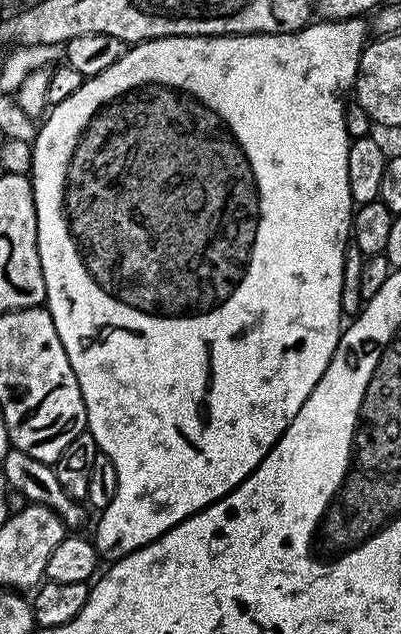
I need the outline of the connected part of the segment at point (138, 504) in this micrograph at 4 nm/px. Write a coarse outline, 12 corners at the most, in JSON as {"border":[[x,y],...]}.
{"border":[[362,16],[162,37],[31,146],[104,562],[337,347]]}

